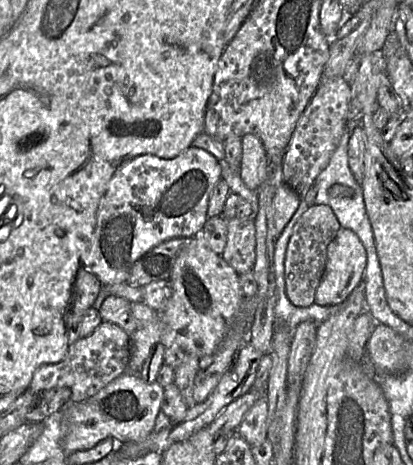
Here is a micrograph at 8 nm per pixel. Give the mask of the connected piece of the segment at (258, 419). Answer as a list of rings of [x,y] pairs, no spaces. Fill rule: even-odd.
[[[266,396],[260,397],[243,418],[236,430],[236,435],[242,437],[250,446],[267,439],[268,402]]]

